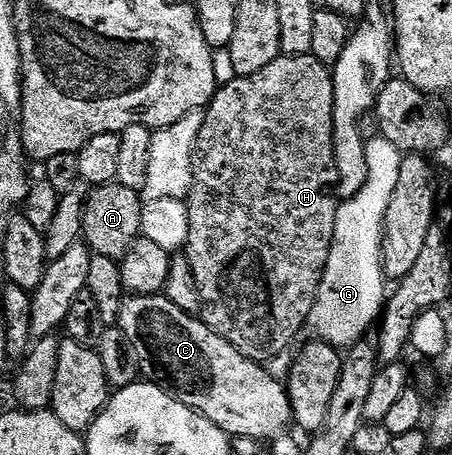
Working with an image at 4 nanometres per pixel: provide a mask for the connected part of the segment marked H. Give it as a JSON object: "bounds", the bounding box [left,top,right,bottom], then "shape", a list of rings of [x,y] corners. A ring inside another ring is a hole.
{"bounds":[183,55,339,365],"shape":[[[281,55],[271,65],[251,73],[230,78],[230,83],[218,86],[209,106],[204,108],[203,129],[193,150],[193,184],[187,200],[190,217],[189,240],[183,248],[183,254],[191,261],[191,273],[195,273],[195,285],[201,298],[200,318],[219,337],[226,339],[239,353],[248,359],[265,365],[270,359],[284,355],[290,349],[293,338],[309,321],[309,314],[317,300],[317,290],[321,278],[325,276],[325,266],[329,260],[329,250],[335,233],[335,217],[339,200],[337,197],[337,166],[333,148],[333,73],[313,55]]]}

